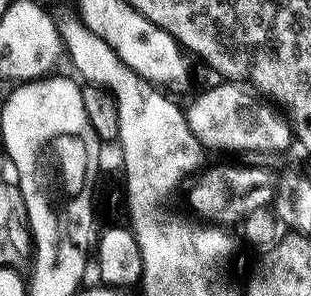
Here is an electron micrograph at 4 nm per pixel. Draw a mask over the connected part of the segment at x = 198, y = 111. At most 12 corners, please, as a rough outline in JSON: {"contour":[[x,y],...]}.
{"contour":[[244,84],[184,106],[206,150],[273,153],[289,122]]}

